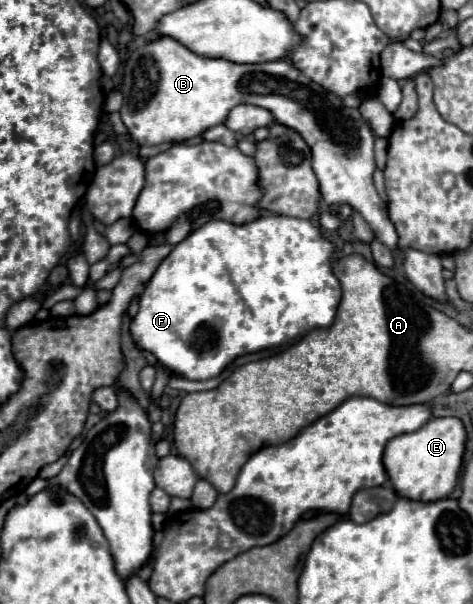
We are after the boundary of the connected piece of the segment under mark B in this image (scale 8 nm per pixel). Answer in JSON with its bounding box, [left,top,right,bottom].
[119,37,397,251]

